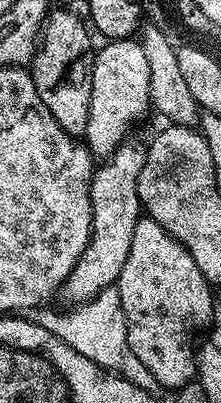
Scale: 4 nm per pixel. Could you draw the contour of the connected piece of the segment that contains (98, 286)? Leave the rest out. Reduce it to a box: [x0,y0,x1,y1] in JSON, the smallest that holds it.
[61,138,146,305]

